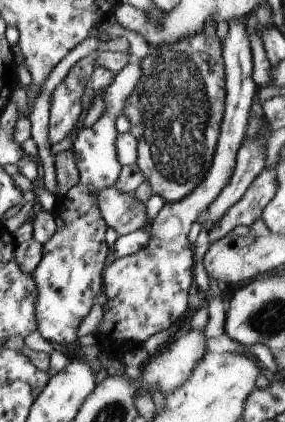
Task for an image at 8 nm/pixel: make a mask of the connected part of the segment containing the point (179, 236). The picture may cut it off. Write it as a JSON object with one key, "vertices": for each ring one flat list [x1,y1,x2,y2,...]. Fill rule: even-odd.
{"vertices":[[238,17,238,19,228,21,227,33,224,39,222,39,221,51,222,63,224,63,226,95,224,115,222,117,220,131,218,131,218,141,216,143,214,157,212,157,212,165,210,165,206,177,198,183,198,187,196,187,190,195,182,197,180,201,166,203,160,211,158,211,158,215,156,215,152,223,150,223,150,239,148,239,148,243,146,243,142,249,138,249,138,251,132,253,132,255,115,258,110,265,104,267,102,271,102,290,106,296,106,303,100,308,102,311,102,319,100,319,98,331,94,334,97,337,97,341,98,334,108,335,108,333,113,333,119,342,127,343,128,346,142,344,143,341,148,339,151,335,166,330,172,323,176,323,178,319,182,318,183,313,187,309,187,293,194,281,192,276,193,251,192,246,188,243,188,232,190,231,192,223,195,222,196,217,198,217,202,211,206,212,208,205,210,205,214,197,222,191,222,187,228,183,232,176,235,156,244,137,252,101,254,101,254,96,257,93,257,85,254,84,251,78,252,55,245,30,246,25,242,23,243,18,244,17]]}

